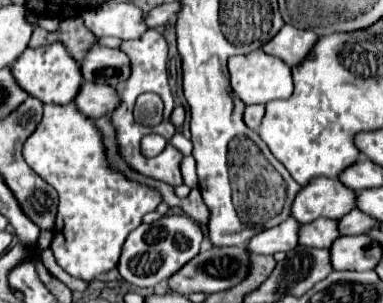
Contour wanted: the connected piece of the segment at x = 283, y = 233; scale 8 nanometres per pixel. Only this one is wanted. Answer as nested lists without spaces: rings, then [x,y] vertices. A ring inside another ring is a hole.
[[[289,217],[281,225],[253,235],[247,241],[247,251],[249,253],[261,253],[261,255],[273,255],[277,251],[289,251],[289,249],[297,247],[297,229],[299,229],[299,225],[293,223]]]

